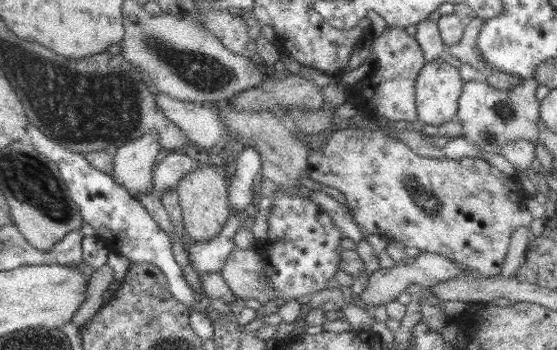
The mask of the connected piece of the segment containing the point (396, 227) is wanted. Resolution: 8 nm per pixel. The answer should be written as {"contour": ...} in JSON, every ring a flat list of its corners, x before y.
{"contour":[[349,127,347,129,338,129,330,133,330,136,326,138,326,142,324,142,324,146,322,146,320,150,309,150,307,159,308,176,312,178,312,180,336,188,336,190,340,190,340,192,344,194,350,209,350,215,354,217,353,221,359,224,359,229,362,232,366,232,364,236,380,234,386,236,390,240,394,239,403,242,405,246,419,248,421,252,441,254,446,258,455,260,459,266,463,266,466,275,473,276,474,278,500,275,509,249,512,232,521,226,528,226,533,219,533,216,527,210,526,201,524,201,524,196,526,196,529,187,525,184,520,175,510,177,500,172,495,166,492,166,488,161,484,160,484,158,453,159,450,157,442,157,434,159,421,157,419,154,412,152,406,144,398,141,396,137,392,137,390,132,385,132,385,130,366,131,364,129,352,129]]}

